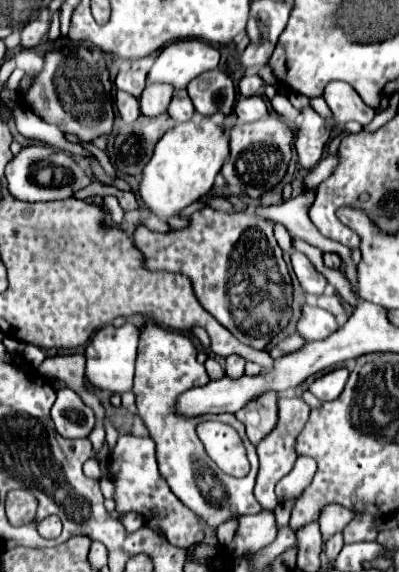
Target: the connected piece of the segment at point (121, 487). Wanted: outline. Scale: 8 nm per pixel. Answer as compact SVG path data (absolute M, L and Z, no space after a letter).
M134 435L118 437L118 443L110 457L110 473L116 485L116 497L114 497L116 511L120 513L136 511L144 515L146 527L162 529L168 542L174 546L189 549L200 544L204 537L204 529L200 527L198 517L188 507L184 507L180 499L176 499L176 495L170 491L170 487L158 473L154 457L154 441L150 437L134 437Z

